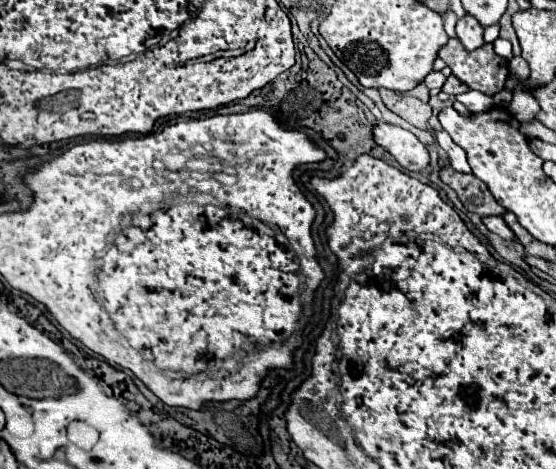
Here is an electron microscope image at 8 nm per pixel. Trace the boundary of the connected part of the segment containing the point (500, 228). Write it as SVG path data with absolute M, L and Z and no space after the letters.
M486 216L486 218L482 218L482 222L486 224L486 228L488 228L490 232L498 234L500 238L504 238L504 240L514 240L512 230L502 222L502 216Z

